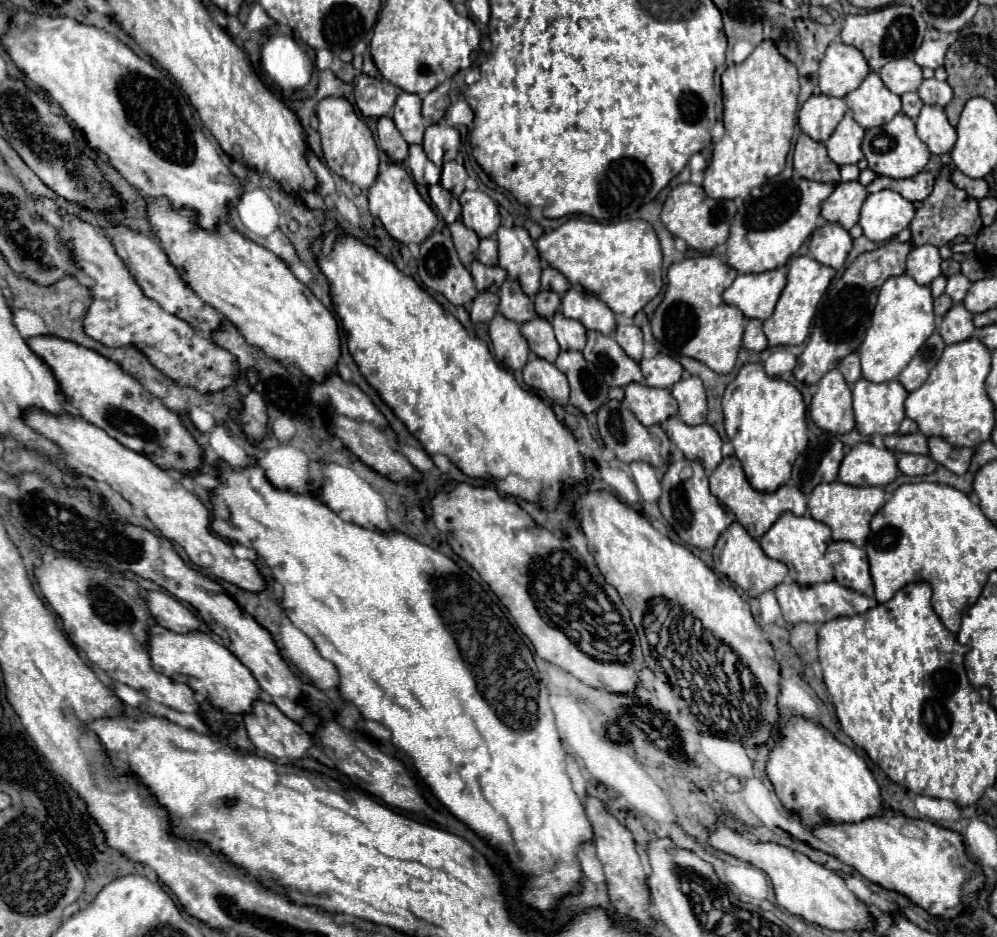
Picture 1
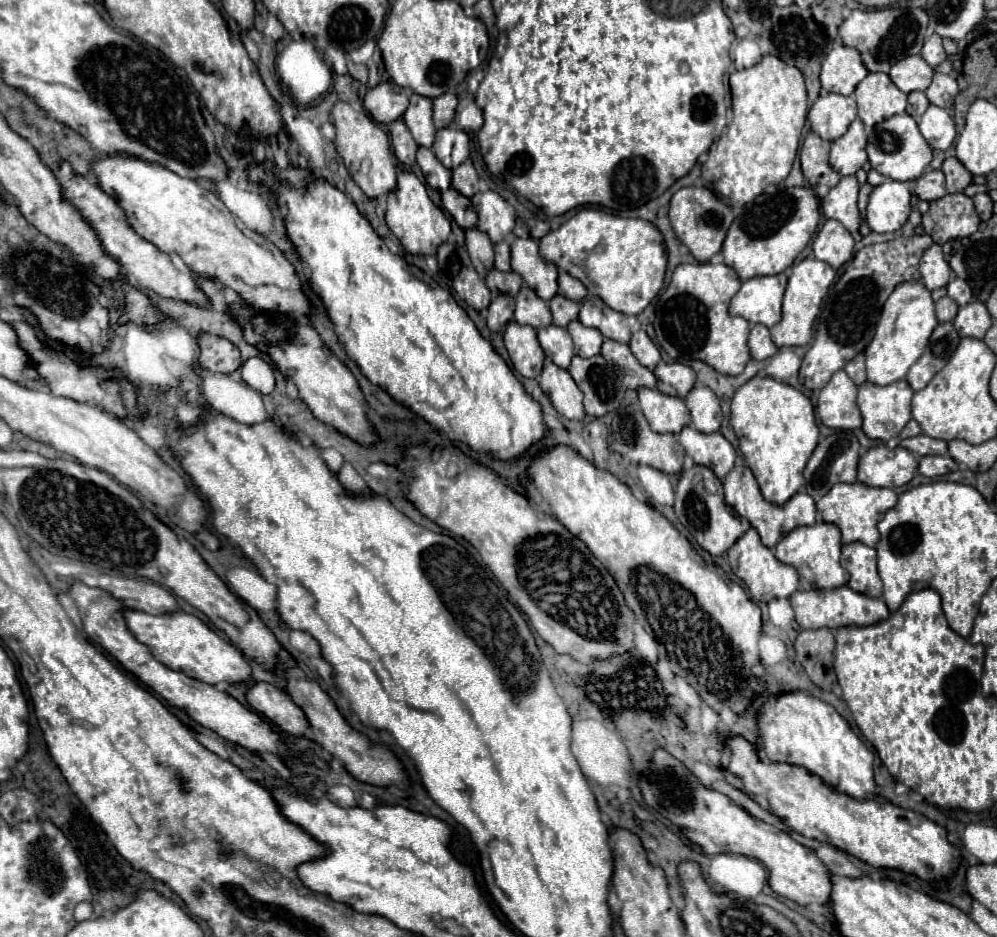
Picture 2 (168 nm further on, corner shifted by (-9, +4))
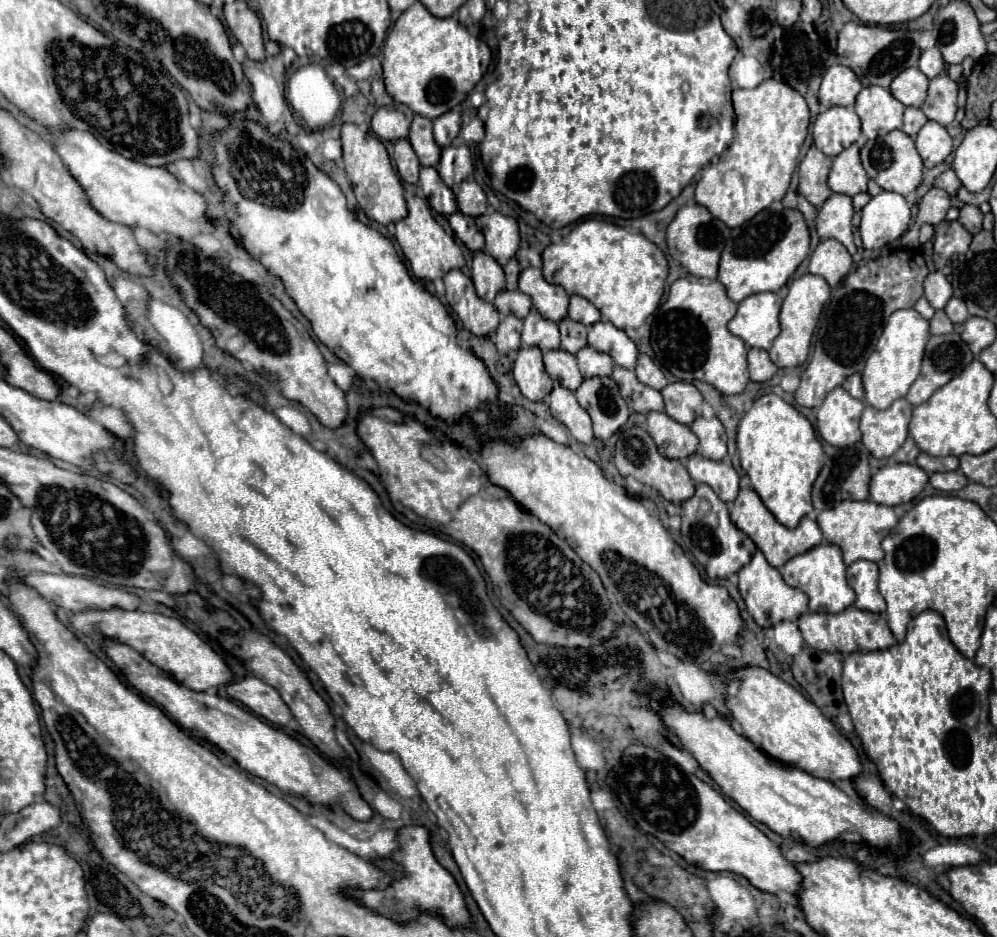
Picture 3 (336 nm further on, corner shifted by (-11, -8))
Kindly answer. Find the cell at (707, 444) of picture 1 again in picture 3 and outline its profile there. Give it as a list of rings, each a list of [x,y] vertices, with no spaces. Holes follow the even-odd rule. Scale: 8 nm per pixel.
[[[693,454],[687,460],[687,470],[697,484],[707,484],[723,502],[733,502],[739,494],[739,474],[727,462],[705,460]]]

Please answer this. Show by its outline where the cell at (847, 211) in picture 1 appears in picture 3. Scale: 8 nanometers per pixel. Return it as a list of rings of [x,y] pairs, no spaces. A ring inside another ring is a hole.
[[[831,194],[829,200],[825,200],[825,204],[819,208],[817,218],[815,218],[815,226],[817,226],[819,238],[821,240],[835,238],[851,254],[855,254],[857,248],[853,244],[851,218],[853,218],[851,198],[849,196],[841,196],[841,194]]]

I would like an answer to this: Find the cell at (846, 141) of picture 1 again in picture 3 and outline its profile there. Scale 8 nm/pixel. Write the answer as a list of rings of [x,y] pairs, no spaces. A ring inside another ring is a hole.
[[[851,144],[839,156],[833,158],[833,166],[829,170],[829,188],[831,192],[855,196],[859,192],[867,192],[867,172],[859,160],[859,146]]]

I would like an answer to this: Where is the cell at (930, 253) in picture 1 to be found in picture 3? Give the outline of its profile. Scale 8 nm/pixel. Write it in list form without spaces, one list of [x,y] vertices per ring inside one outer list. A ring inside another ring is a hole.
[[[933,272],[925,278],[925,298],[935,308],[941,310],[953,296],[953,288],[941,272]]]

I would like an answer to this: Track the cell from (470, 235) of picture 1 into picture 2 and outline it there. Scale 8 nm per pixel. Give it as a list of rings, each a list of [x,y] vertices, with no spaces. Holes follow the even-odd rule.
[[[467,228],[465,244],[475,270],[479,272],[479,276],[485,276],[493,268],[493,244],[489,236],[477,228]]]

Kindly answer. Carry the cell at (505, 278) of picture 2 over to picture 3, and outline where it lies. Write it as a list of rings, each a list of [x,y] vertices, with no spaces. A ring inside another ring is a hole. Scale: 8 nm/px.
[[[505,290],[505,292],[501,292],[501,296],[497,296],[493,300],[493,306],[499,310],[501,316],[513,314],[517,318],[525,318],[531,312],[533,304],[531,304],[529,296],[525,296],[523,292],[519,292],[519,290],[509,292],[509,290]]]

